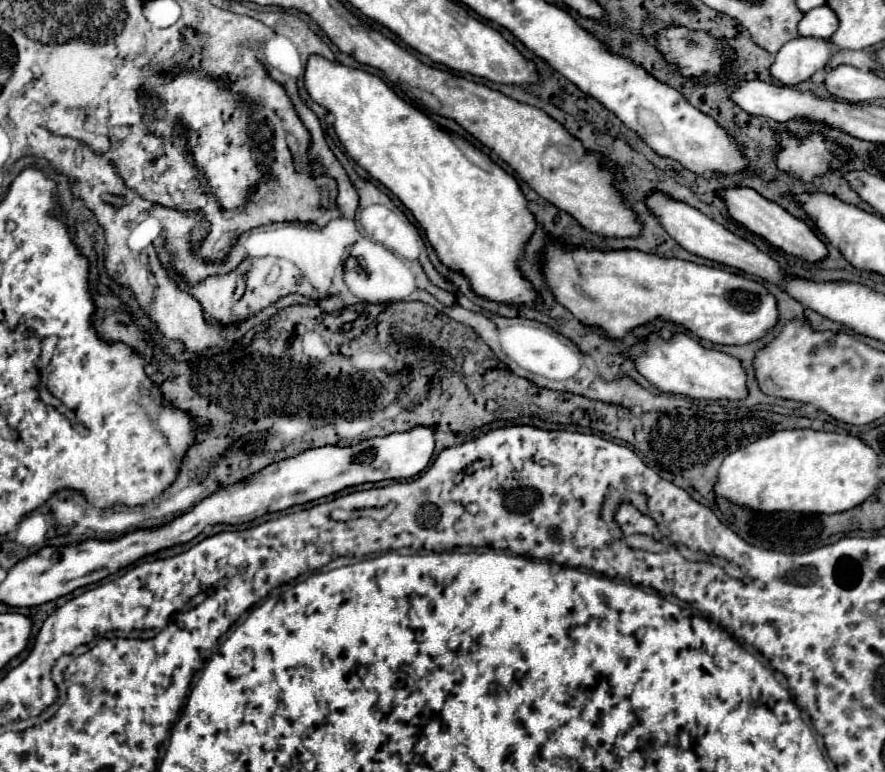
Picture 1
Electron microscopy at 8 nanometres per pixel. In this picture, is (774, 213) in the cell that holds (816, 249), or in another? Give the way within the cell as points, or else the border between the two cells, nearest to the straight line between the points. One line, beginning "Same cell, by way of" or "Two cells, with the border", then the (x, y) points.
Same cell, by way of (793, 235)

